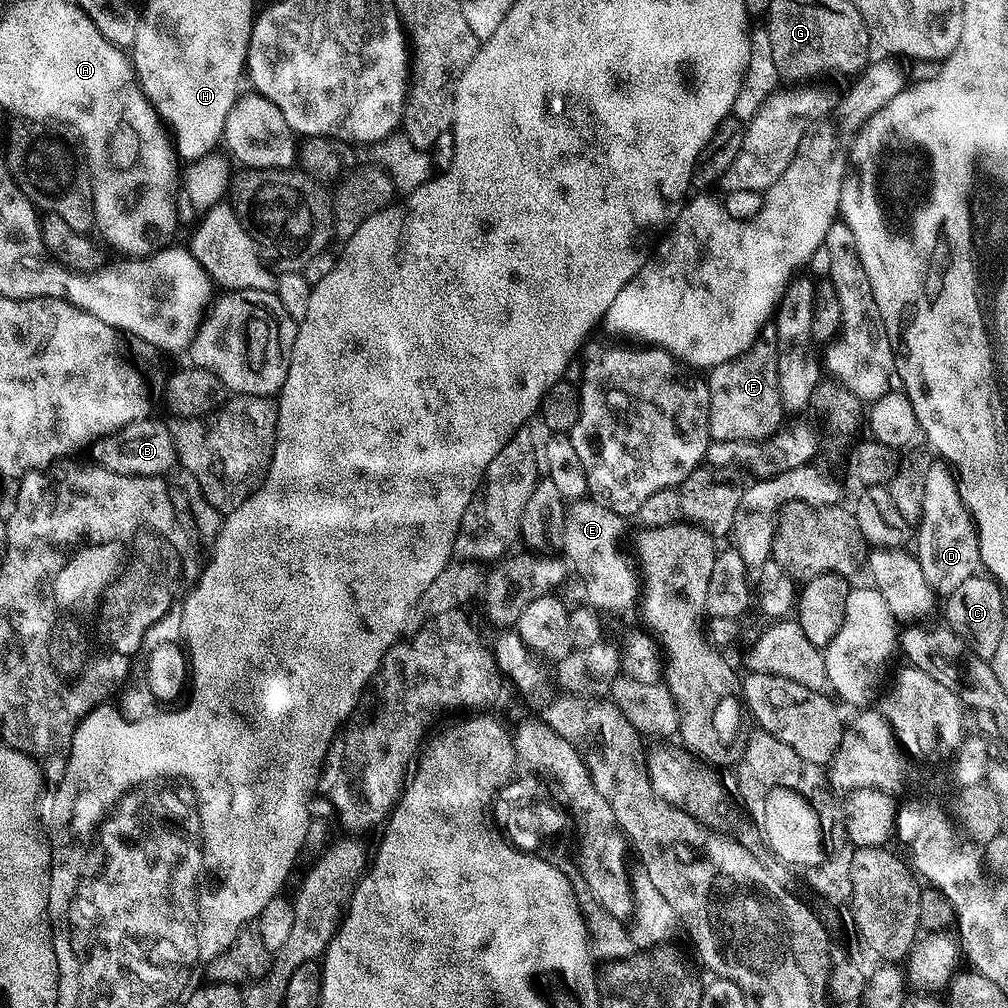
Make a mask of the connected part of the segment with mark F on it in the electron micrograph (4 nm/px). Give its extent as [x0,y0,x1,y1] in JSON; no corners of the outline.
[706,339,786,440]

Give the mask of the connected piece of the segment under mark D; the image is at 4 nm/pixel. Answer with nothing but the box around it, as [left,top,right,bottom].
[914,462,981,598]

